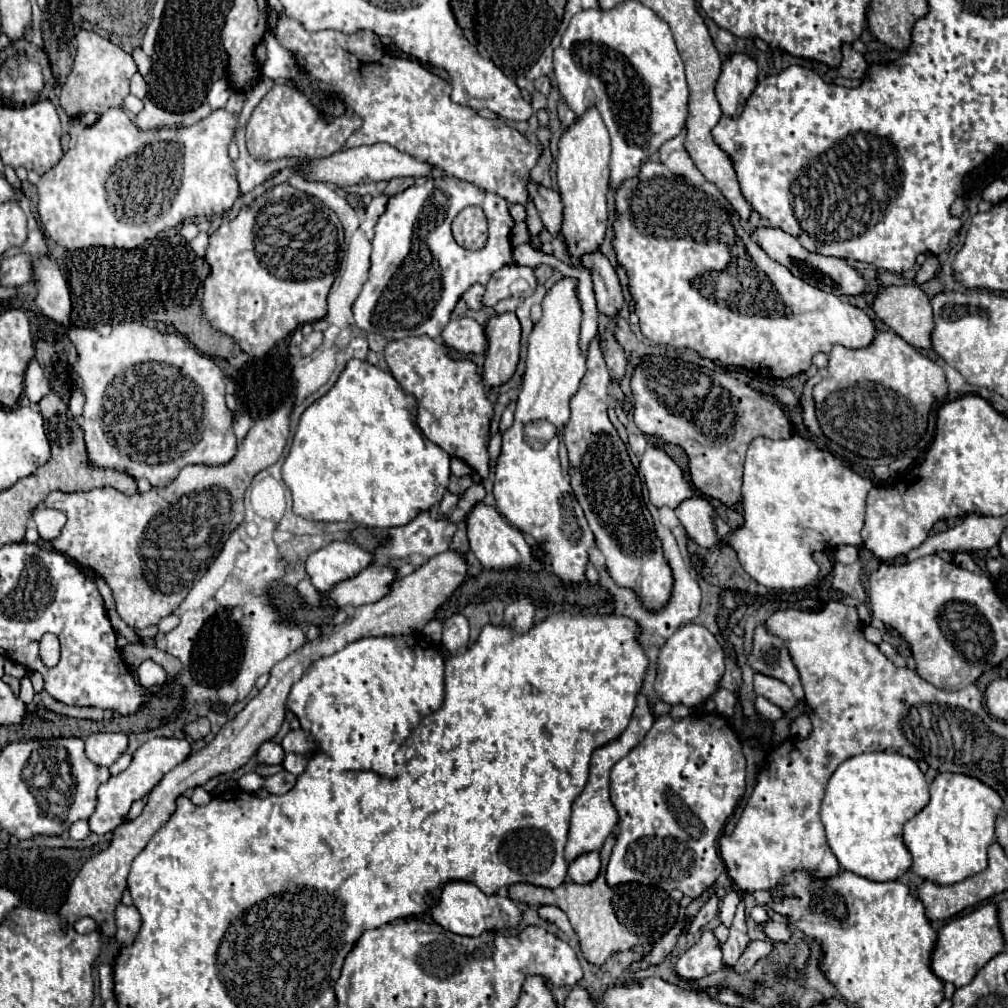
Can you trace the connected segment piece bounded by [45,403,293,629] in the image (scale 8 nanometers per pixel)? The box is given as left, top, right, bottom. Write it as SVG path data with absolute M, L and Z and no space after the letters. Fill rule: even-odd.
M289 403L269 413L267 417L259 417L245 435L245 439L239 441L237 453L229 463L187 465L179 471L177 479L173 479L165 487L153 487L147 493L135 493L135 495L123 495L111 487L75 491L75 493L53 491L45 499L45 507L65 511L67 523L61 535L51 545L57 551L71 557L73 561L81 563L83 567L93 569L109 583L109 587L113 589L117 613L127 625L131 625L133 629L145 629L157 625L165 615L173 613L179 607L179 603L187 597L189 589L205 575L211 561L223 549L231 531L243 521L245 489L259 471L267 469L281 457L289 437L291 411L293 405Z

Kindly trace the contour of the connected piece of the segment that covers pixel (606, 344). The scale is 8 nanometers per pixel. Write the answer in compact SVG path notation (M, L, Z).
M605 331L601 333L599 337L599 343L601 343L601 351L605 355L605 363L613 375L613 379L621 381L625 371L627 371L627 365L629 365L629 359L623 351L623 347L619 345L619 341L615 339L615 333L613 331Z

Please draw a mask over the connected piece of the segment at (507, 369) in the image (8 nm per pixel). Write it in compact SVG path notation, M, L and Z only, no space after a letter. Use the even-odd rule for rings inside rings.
M501 313L489 317L485 325L487 353L483 363L483 383L497 387L505 383L519 363L519 339L521 325L515 313Z

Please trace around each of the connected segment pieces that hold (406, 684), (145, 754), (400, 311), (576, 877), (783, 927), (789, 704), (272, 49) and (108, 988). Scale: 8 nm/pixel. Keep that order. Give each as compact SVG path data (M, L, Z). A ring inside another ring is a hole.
M383 635L365 637L349 643L343 651L315 661L301 681L291 687L287 709L299 719L301 729L309 733L313 749L329 755L333 765L343 771L373 771L381 777L397 777L397 755L401 743L425 715L431 715L443 703L445 659L421 635Z
M157 737L157 739L145 741L133 753L131 765L125 771L121 771L115 777L109 777L105 783L101 783L101 787L97 791L97 809L89 817L91 831L97 833L97 835L105 835L105 833L111 833L115 827L119 827L123 823L123 819L127 817L133 801L145 797L161 781L161 777L165 777L175 765L179 765L181 761L187 759L189 751L191 751L191 745L189 745L187 739L165 739L165 737Z
M433 179L425 185L413 185L401 193L389 197L389 203L375 225L373 253L371 253L371 271L365 281L359 297L353 303L353 319L361 331L379 333L387 339L405 339L413 335L439 337L445 325L449 323L455 303L473 283L487 285L491 275L505 265L513 265L513 247L509 233L513 219L509 215L509 203L499 195L487 195L477 187L465 187L467 183L457 179ZM469 205L479 205L489 221L489 241L479 251L461 249L451 235L451 221L459 211Z
M593 851L593 853L585 853L585 855L579 855L575 861L569 863L569 877L575 881L575 883L591 883L597 873L599 873L599 853Z
M773 917L773 921L763 927L763 933L765 933L769 939L775 939L775 941L789 941L789 939L793 937L793 933L789 931L787 923L781 923L781 921L785 921L785 919Z
M755 675L755 693L769 699L771 703L775 703L781 711L791 711L797 703L793 691L779 679L773 677L765 677L765 675Z
M270 32L265 34L263 41L266 46L267 59L265 59L265 63L261 63L261 67L259 67L261 75L271 77L271 79L297 77L299 65L297 65L295 57L293 57Z
M107 963L99 965L100 990L99 996L103 1001L113 997L113 967Z

